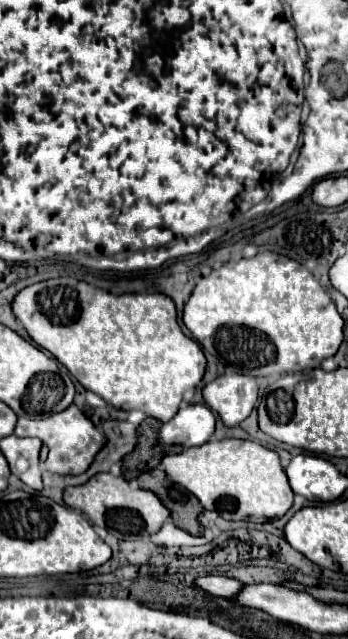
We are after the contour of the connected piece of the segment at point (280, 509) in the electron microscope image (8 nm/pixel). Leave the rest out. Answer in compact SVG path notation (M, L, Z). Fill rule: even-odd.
M239 439L209 441L201 447L167 455L161 463L173 483L183 485L205 509L217 511L227 521L243 521L247 515L267 519L283 517L293 503L293 491L279 463L279 455L255 441L251 441L251 445L237 445L237 441Z

